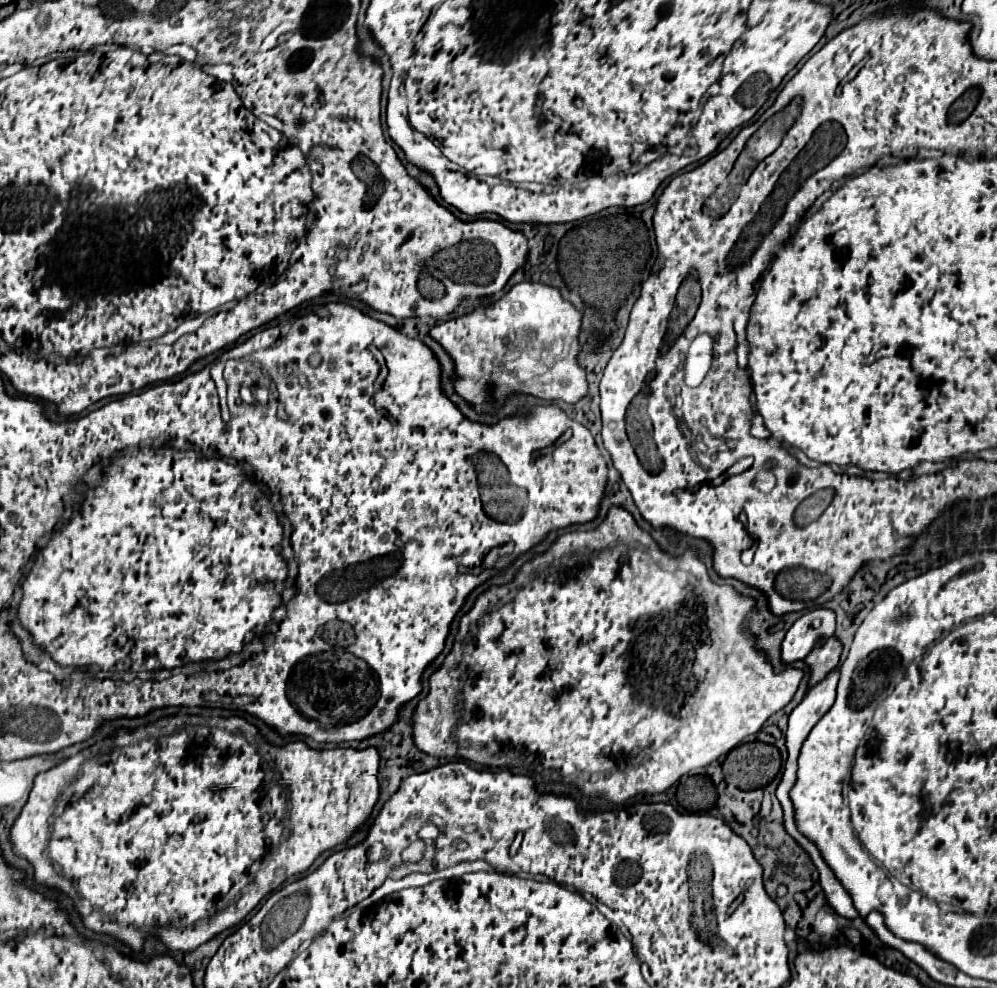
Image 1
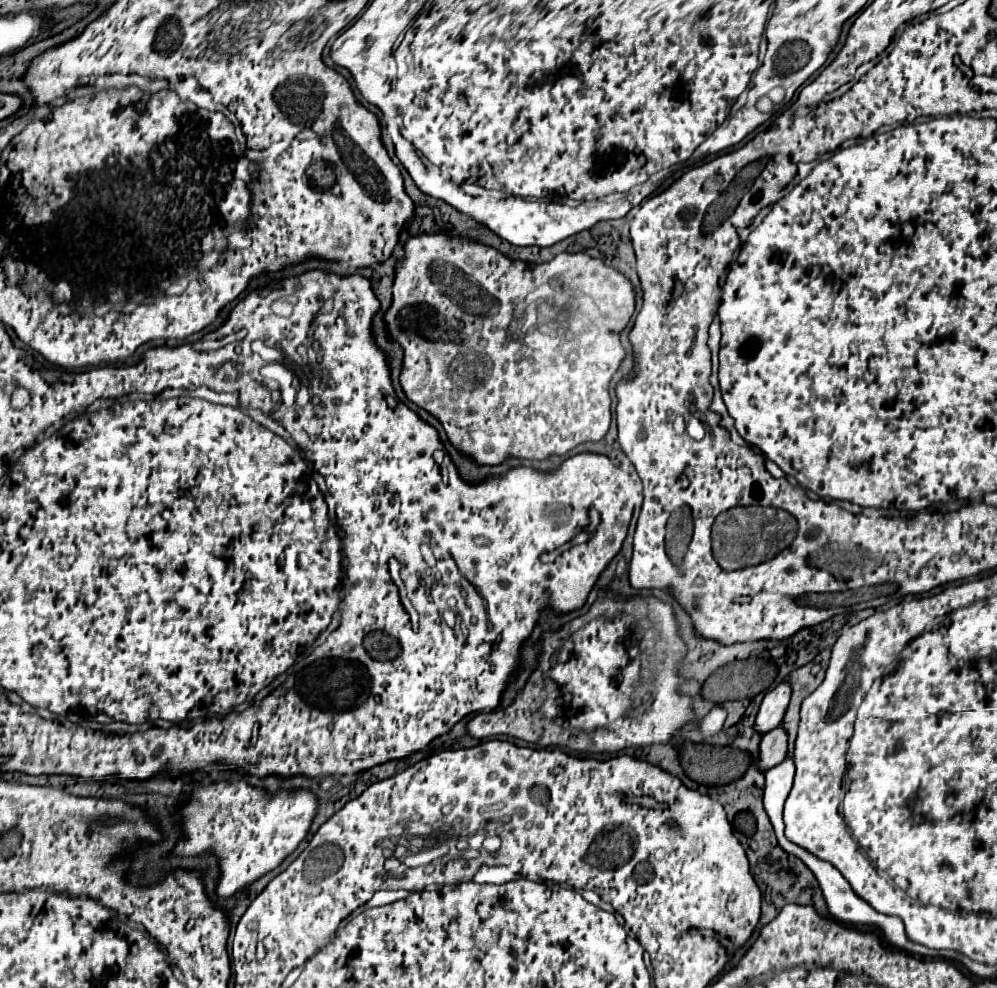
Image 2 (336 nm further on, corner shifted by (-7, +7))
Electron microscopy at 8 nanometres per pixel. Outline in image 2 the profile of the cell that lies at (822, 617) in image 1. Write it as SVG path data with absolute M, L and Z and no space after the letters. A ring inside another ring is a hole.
M788 679L780 681L774 689L766 691L764 701L760 705L760 711L758 711L758 717L756 717L754 729L760 733L768 733L776 725L780 725L780 721L784 719L784 713L788 709L790 697L792 697L792 685Z

